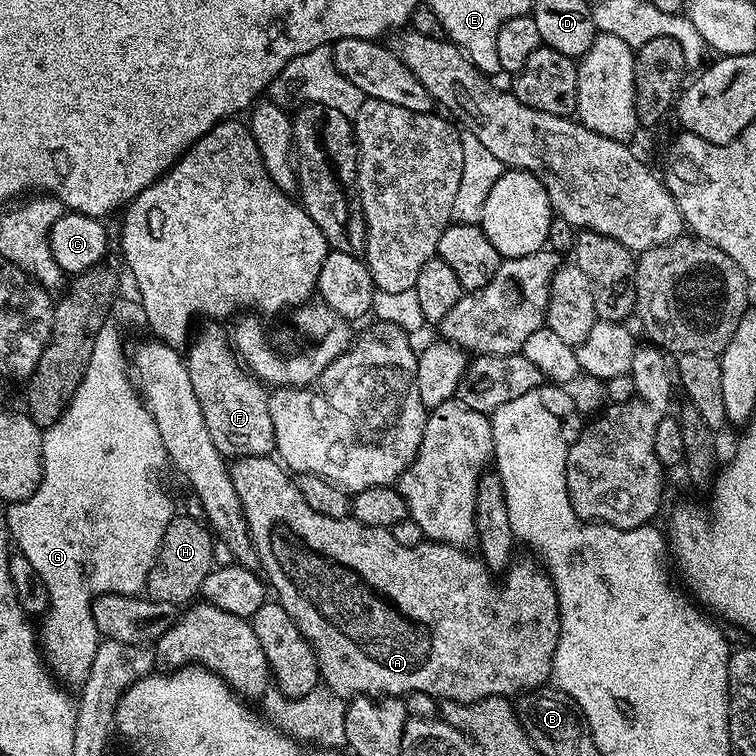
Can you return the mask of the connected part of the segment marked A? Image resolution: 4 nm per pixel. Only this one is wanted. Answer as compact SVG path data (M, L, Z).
M271 455L241 456L231 465L230 471L234 490L240 499L240 510L244 513L249 532L252 533L256 559L259 567L261 569L264 567L263 579L270 585L271 591L272 588L276 591L275 599L284 607L286 614L294 618L298 630L302 630L302 634L310 642L318 658L323 683L334 695L345 698L351 696L352 698L361 696L403 698L409 692L425 692L436 697L440 702L456 700L460 704L473 704L475 700L485 700L491 696L512 698L517 694L545 687L552 680L554 650L558 646L560 637L560 607L551 576L535 559L532 559L533 561L517 559L503 577L505 578L503 588L502 585L496 584L497 577L488 571L488 565L483 559L476 554L471 556L463 547L435 542L425 542L418 546L402 546L399 542L394 542L391 531L387 528L366 526L351 518L339 520L330 518L326 514L318 514L318 510L312 509L306 503L306 498L302 498L298 486L290 479L289 473Z

